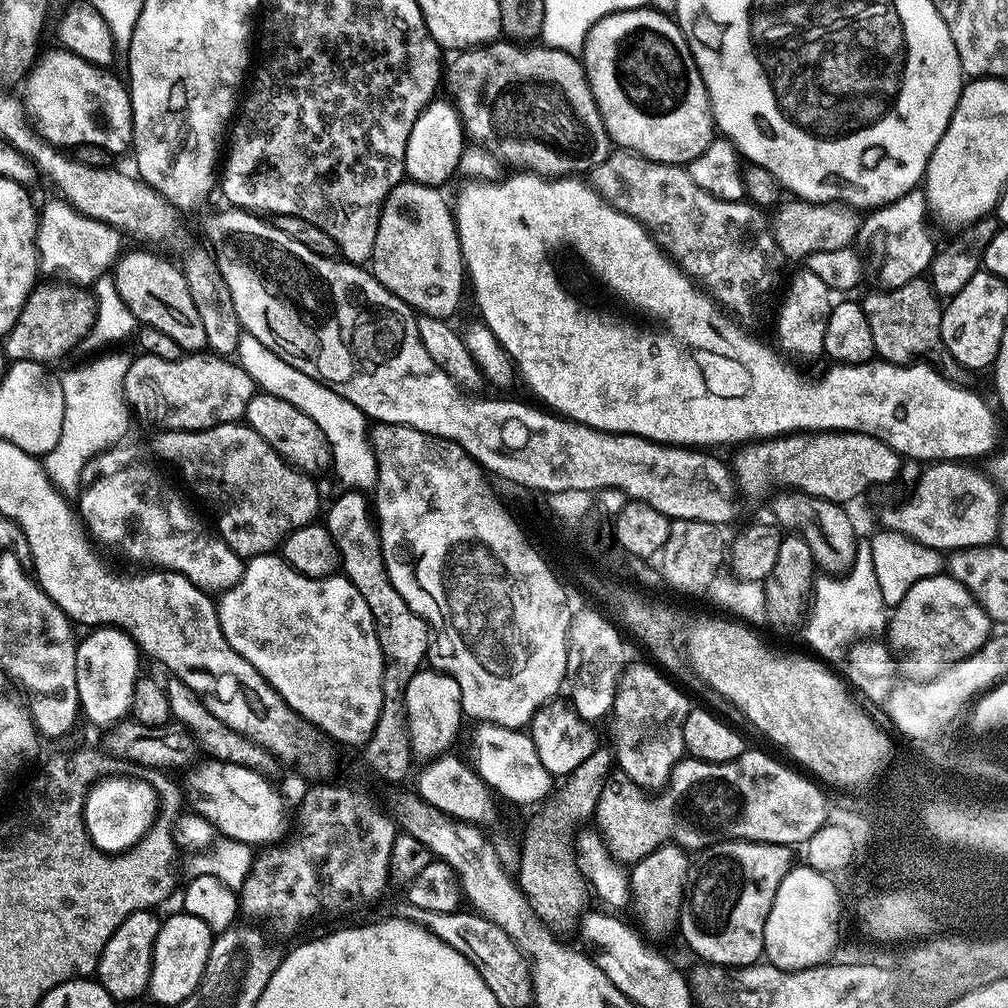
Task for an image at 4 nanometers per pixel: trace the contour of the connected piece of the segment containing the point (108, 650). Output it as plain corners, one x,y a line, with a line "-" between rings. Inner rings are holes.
93,628
76,646
76,685
83,719
105,730
120,724
133,711
136,681
142,675
142,653
120,628

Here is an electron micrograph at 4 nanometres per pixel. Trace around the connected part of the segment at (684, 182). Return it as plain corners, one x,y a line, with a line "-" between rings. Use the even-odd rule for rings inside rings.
627,150
613,151
606,159
599,161
591,169
590,182
614,207
639,220
693,281
703,285
721,305
726,304
724,306
739,321
753,326
767,314
776,296
786,258
772,233
769,217
764,217
757,205
744,200
714,198
714,194
702,190
702,186
690,178
687,167
659,164

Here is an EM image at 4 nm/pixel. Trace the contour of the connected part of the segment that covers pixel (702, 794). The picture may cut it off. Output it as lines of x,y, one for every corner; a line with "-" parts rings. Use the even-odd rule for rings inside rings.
746,750
736,760
721,764
685,758
676,763
668,783
659,794
653,795
656,796
653,800
647,800
644,797
647,796
645,791
637,787
626,773
616,770
611,773
598,798
594,824
612,855
625,866
635,864
667,840
679,844
685,850
699,850
713,838
802,846
810,838
810,834
817,832
829,819
830,804
824,801
818,788
820,786
813,779
803,771
784,764
779,764
774,757
767,756
764,752
752,750

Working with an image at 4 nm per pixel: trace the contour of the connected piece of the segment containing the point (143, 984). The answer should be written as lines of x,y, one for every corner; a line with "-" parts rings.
155,911
135,912
110,934
110,942
102,950
102,958
98,962
94,973
95,979
117,1002
136,1000
147,993
150,974
152,973
152,959
154,958
154,942
158,938
161,917
156,917

